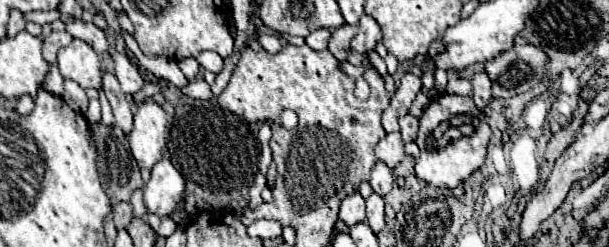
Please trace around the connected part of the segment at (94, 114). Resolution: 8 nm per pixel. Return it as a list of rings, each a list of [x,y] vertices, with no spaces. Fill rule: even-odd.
[[[91,99],[89,101],[89,106],[85,117],[89,122],[92,123],[101,121],[101,105],[98,99]]]

